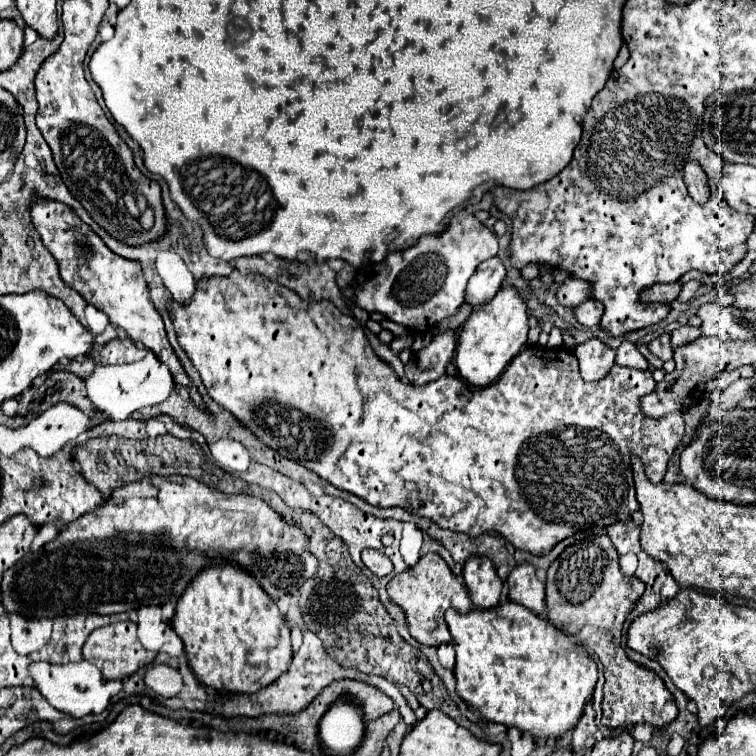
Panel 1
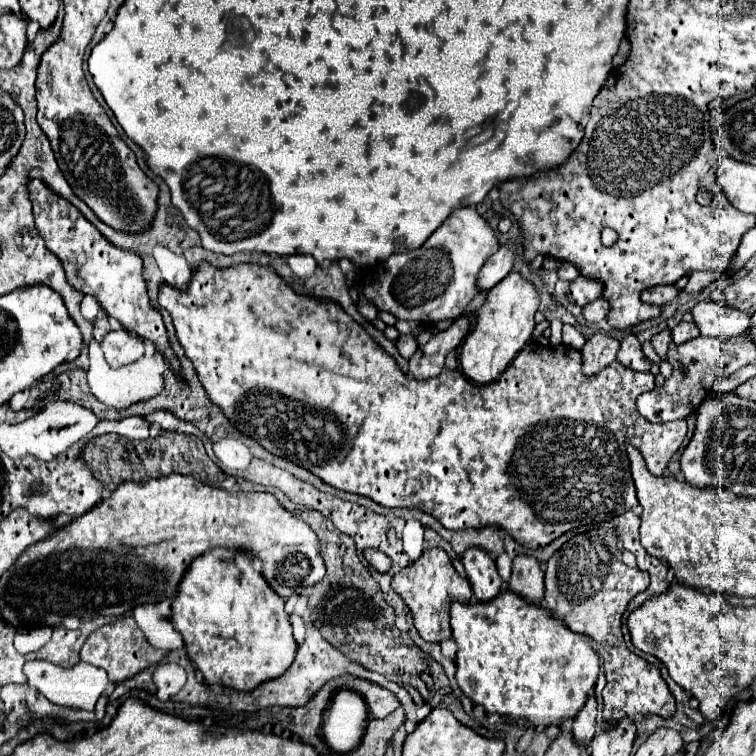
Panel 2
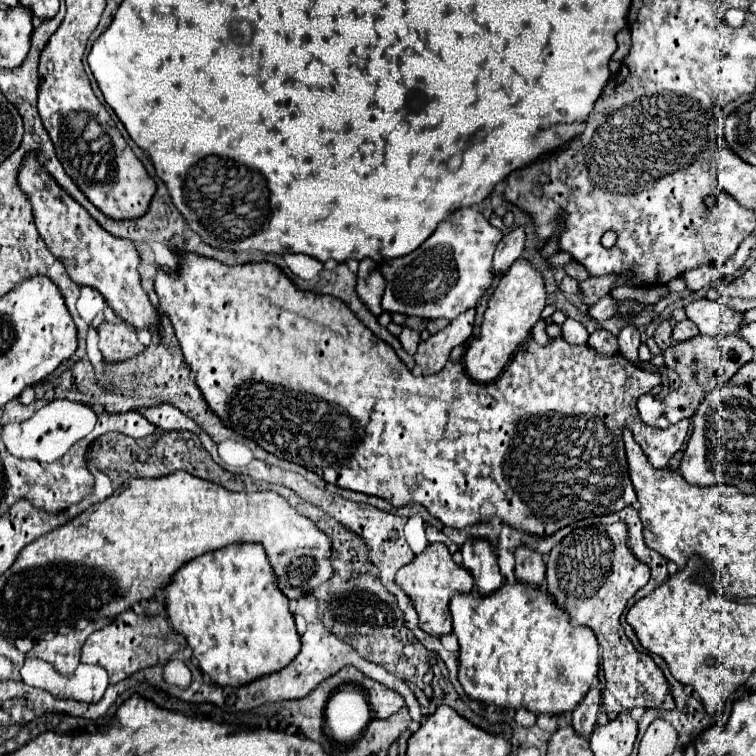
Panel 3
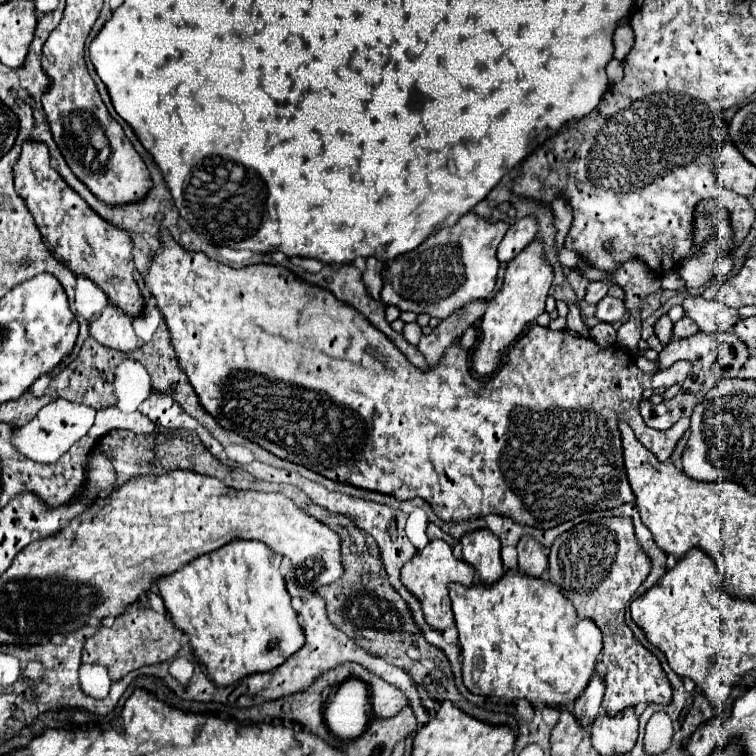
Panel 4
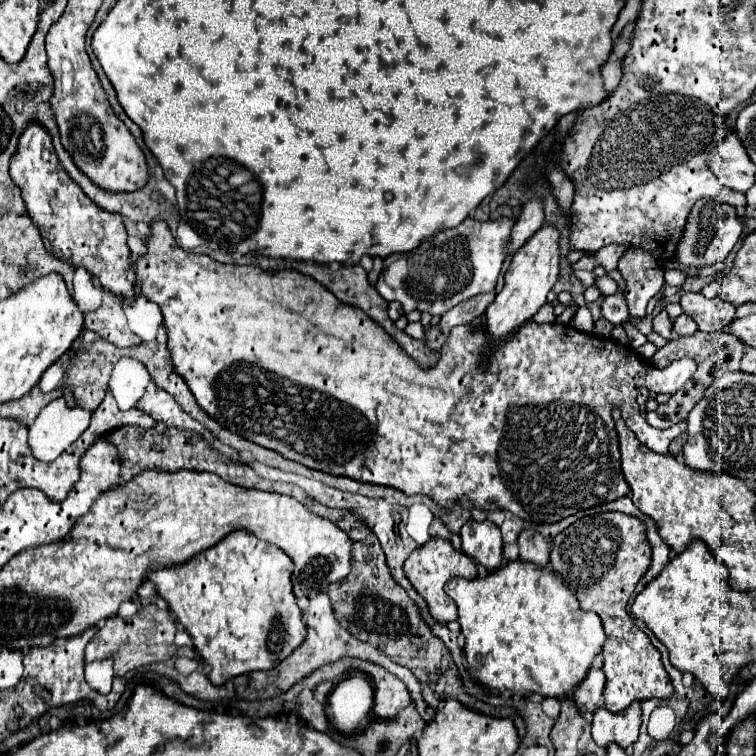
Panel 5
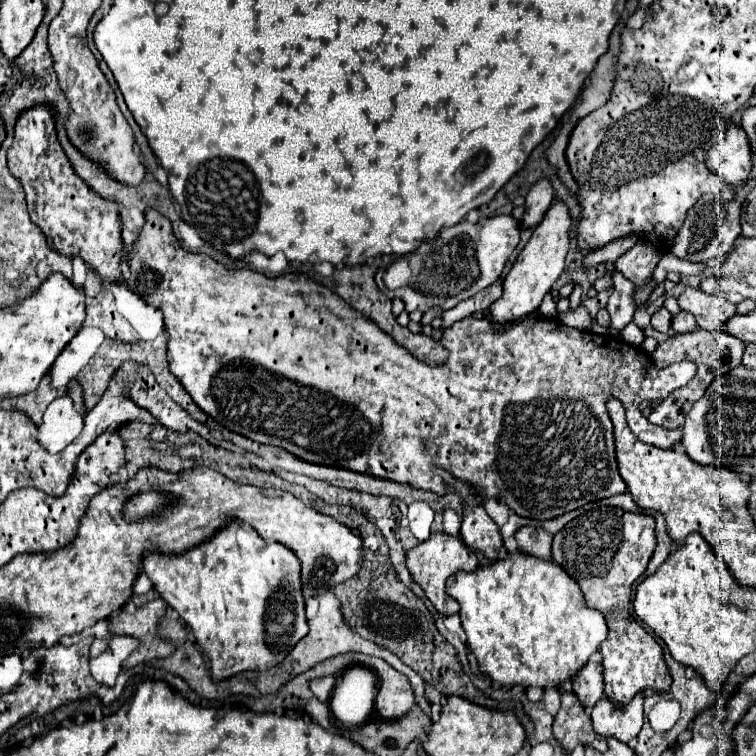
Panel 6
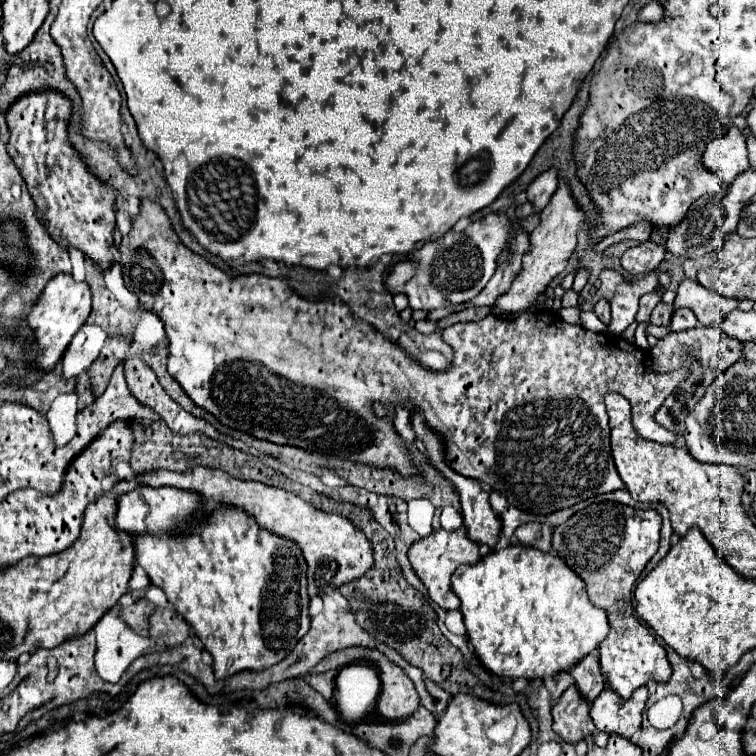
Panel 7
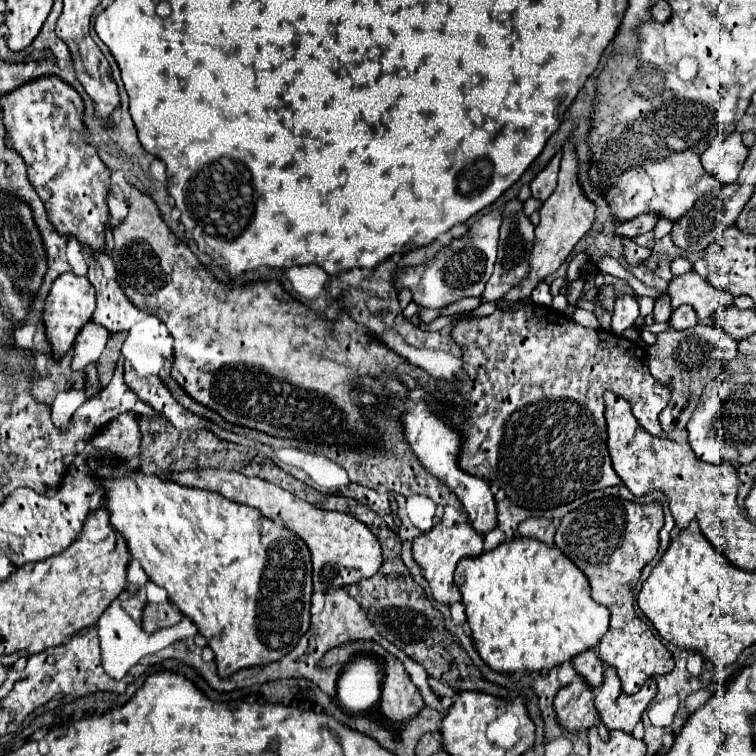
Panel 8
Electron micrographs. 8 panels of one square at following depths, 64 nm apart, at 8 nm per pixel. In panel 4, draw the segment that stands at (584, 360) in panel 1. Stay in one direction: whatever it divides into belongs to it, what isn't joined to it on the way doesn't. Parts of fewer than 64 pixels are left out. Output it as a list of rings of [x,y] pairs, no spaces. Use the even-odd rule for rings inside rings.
[[[598,322],[594,328],[590,328],[590,336],[600,344],[600,346],[608,346],[616,342],[616,330],[612,324],[608,322]]]

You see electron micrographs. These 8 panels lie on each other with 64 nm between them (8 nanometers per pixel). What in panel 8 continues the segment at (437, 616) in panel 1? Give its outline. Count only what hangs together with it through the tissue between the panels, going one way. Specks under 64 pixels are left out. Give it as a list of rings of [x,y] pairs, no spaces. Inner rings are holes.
[[[438,522],[430,532],[414,538],[414,546],[412,546],[412,554],[424,570],[424,578],[428,580],[428,584],[432,588],[432,596],[442,604],[454,604],[454,602],[462,600],[460,590],[454,584],[456,564],[460,558],[478,556],[482,550],[484,550],[484,536],[480,532],[476,532],[470,522],[454,524],[450,528],[446,528],[442,522]]]

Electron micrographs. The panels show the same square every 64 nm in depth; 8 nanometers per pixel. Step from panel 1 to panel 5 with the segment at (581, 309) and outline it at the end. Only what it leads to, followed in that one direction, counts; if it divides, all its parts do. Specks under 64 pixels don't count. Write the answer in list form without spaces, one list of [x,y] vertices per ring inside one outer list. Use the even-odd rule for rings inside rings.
[[[601,266],[597,267],[594,273],[596,277],[608,274],[608,276],[612,276],[612,279],[618,283],[618,291],[616,294],[606,296],[606,300],[602,302],[602,316],[604,316],[606,320],[610,320],[614,326],[626,324],[626,322],[630,320],[630,312],[628,312],[628,304],[626,304],[626,296],[624,296],[624,286],[626,286],[626,282],[624,282],[622,274],[620,274],[617,269],[608,273]]]

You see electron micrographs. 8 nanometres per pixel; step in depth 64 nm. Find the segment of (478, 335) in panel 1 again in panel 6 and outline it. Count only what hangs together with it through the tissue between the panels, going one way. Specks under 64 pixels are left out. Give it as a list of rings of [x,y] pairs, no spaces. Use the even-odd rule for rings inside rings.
[[[554,200],[554,204],[544,214],[542,222],[534,228],[528,244],[518,254],[512,270],[508,272],[508,276],[504,280],[502,296],[490,306],[490,316],[494,322],[504,324],[504,322],[520,320],[540,306],[544,294],[552,288],[552,284],[564,272],[564,260],[570,250],[570,234],[568,232],[572,228],[572,224],[574,224],[574,218],[570,216],[568,206],[562,200]]]

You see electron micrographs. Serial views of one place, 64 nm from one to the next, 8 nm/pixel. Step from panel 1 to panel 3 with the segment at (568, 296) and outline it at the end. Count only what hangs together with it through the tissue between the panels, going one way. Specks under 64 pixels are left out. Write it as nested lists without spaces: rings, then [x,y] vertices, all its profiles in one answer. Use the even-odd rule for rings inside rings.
[[[598,276],[598,278],[588,278],[584,282],[580,282],[580,290],[582,290],[582,300],[584,304],[596,304],[600,298],[608,295],[612,286],[618,282],[618,276]]]

